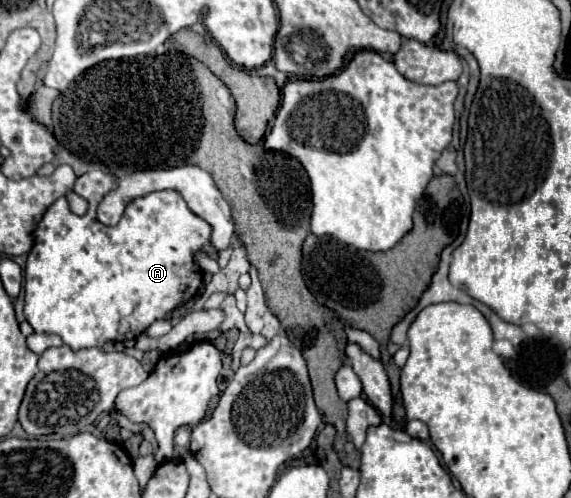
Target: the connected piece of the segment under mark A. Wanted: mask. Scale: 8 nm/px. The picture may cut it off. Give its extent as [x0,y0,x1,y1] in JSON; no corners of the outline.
[25,169,217,351]

